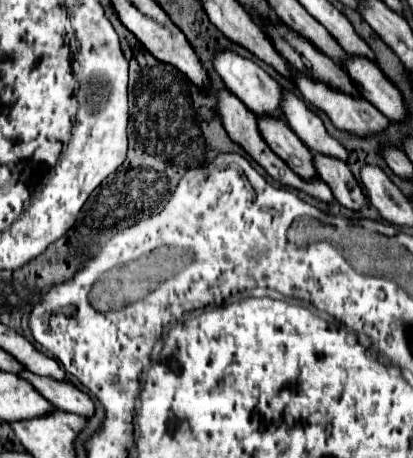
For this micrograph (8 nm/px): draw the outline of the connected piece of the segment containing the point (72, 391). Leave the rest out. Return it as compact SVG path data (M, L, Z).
M22 366L22 370L16 376L30 382L58 410L74 412L84 418L92 416L94 412L94 402L90 400L90 396L80 392L72 382L54 380L50 376L36 376L34 372L26 370L26 366Z

